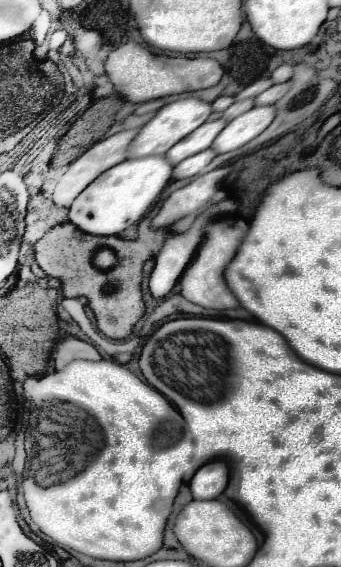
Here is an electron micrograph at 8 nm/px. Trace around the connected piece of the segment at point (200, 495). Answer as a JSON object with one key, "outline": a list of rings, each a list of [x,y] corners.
{"outline":[[[212,460],[194,474],[188,486],[196,500],[212,500],[226,490],[228,478],[230,478],[228,464],[222,460]]]}

